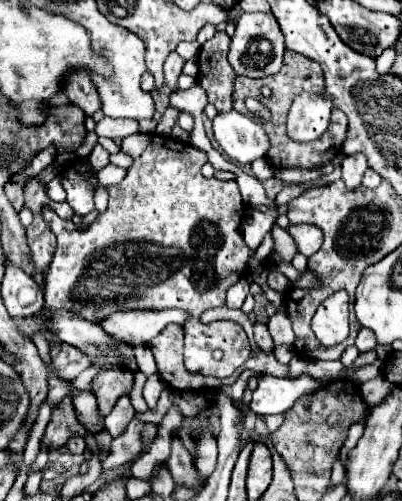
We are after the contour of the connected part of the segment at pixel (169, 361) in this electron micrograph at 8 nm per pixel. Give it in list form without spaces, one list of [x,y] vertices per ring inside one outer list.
[[[167,324],[157,338],[147,344],[157,360],[161,378],[179,392],[199,392],[205,388],[221,388],[235,382],[235,376],[217,380],[211,376],[195,376],[183,368],[183,326]]]

